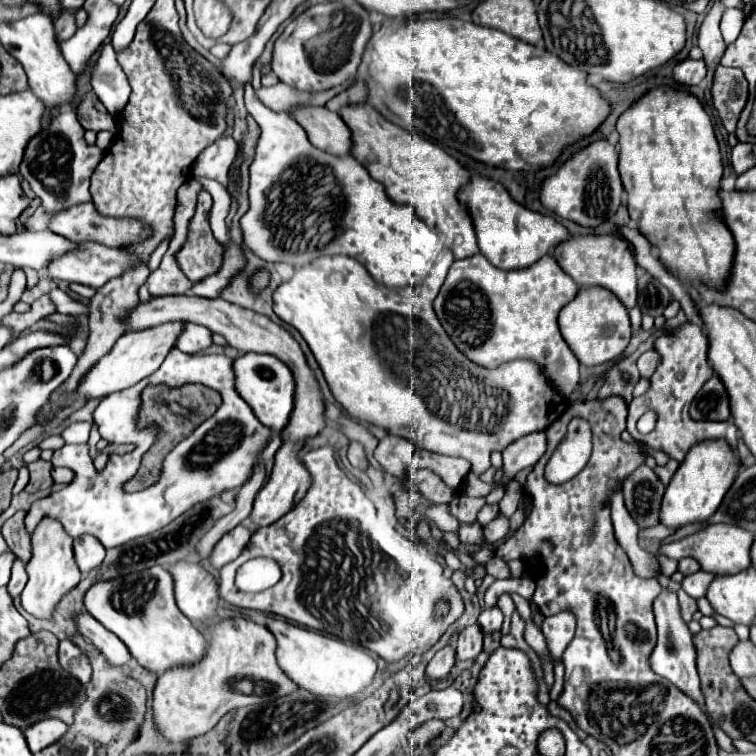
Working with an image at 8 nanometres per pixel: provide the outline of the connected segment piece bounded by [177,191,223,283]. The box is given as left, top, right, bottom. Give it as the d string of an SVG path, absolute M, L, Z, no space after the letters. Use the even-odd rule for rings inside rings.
M201 191L197 213L191 221L189 237L181 253L177 253L177 263L181 265L181 271L193 283L217 273L223 263L223 247L217 243L209 227L211 205L213 205L211 195L207 191Z

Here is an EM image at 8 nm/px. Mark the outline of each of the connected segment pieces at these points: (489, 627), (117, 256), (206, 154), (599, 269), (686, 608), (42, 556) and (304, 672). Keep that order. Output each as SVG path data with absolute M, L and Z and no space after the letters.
M485 607L485 609L481 611L477 623L481 625L481 629L483 629L485 633L489 633L489 631L499 631L499 629L501 629L501 623L503 623L503 613L499 611L499 607L491 607L491 609Z
M99 243L79 245L81 249L77 249L77 253L69 253L69 257L53 261L47 269L47 277L99 289L109 279L121 277L137 265L137 255L125 253L125 249L109 249Z
M219 137L205 147L193 161L193 177L209 177L227 185L227 169L237 157L237 141L233 137Z
M615 235L573 237L557 245L553 249L553 257L577 285L601 285L613 291L627 309L637 305L637 263L625 239Z
M680 589L677 593L682 618L686 623L688 623L692 620L694 613L698 611L696 599L693 599L691 596L687 595L683 589Z
M43 517L31 533L31 553L33 555L25 565L29 581L21 593L21 605L27 613L41 619L49 619L55 605L81 581L81 571L73 557L73 539L65 533L59 521Z
M267 617L265 627L273 633L277 641L279 667L285 671L285 675L291 681L295 681L299 687L315 695L321 695L321 697L357 695L371 683L377 671L373 657L365 653L365 649L361 649L359 645L293 625L289 621L283 621L281 617Z

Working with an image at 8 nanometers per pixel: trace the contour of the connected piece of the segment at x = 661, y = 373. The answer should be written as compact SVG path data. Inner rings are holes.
M691 321L675 327L671 333L665 333L665 335L657 337L655 343L653 343L653 349L659 353L661 363L657 365L655 373L649 379L651 385L649 385L647 393L633 399L631 405L629 405L627 431L637 441L643 441L653 449L663 449L675 461L683 461L687 451L695 443L705 441L705 439L725 439L733 449L737 447L737 427L731 421L725 421L725 423L701 423L701 421L693 421L689 417L689 406L695 398L695 393L713 375L713 369L711 369L711 365L707 361L707 343L709 341L707 341L705 331L699 327L699 323L691 323ZM647 409L655 409L659 413L659 421L657 421L657 427L655 427L653 433L641 435L635 429L635 423Z

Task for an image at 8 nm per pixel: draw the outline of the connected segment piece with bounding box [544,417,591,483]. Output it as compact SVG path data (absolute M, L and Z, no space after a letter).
M581 417L569 421L569 431L565 443L557 447L545 467L544 476L550 483L569 481L587 461L591 453L589 423Z

